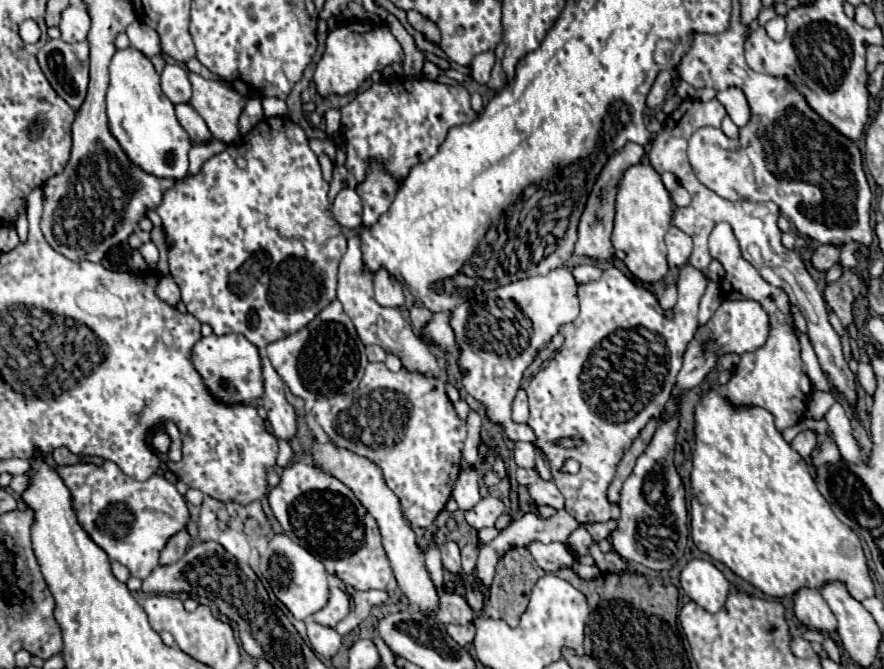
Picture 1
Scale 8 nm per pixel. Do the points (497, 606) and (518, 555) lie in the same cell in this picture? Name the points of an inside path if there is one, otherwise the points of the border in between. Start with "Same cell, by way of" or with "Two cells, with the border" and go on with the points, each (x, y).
Same cell, by way of (505, 598)

